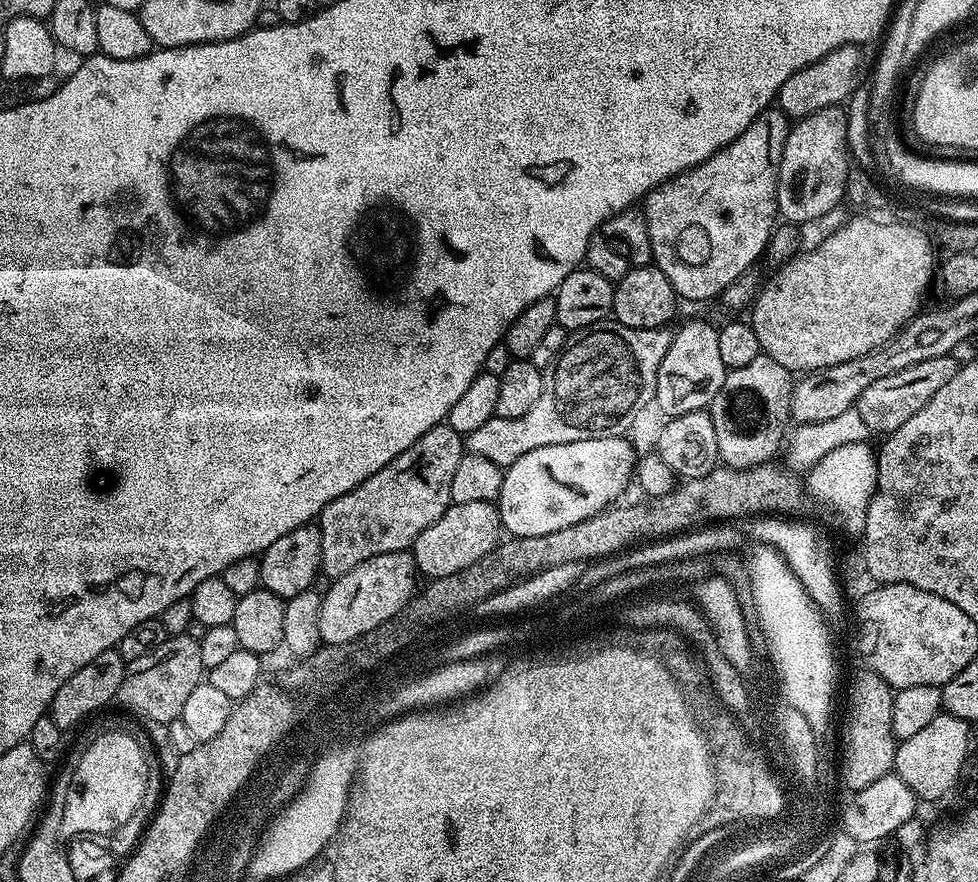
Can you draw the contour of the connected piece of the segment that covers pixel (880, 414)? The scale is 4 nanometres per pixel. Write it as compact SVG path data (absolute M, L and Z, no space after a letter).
M952 354L926 358L926 362L918 362L906 370L886 374L886 378L878 378L878 382L870 382L870 386L862 390L854 405L870 432L872 434L893 432L898 430L898 426L902 426L902 422L918 414L918 410L922 410L922 406L926 406L926 402L930 402L930 398L934 398L934 394L938 394L938 390L946 386L946 382L950 382L950 378L954 378L958 367L956 358Z

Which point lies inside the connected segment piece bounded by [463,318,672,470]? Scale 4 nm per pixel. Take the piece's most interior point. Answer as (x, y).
(606, 374)

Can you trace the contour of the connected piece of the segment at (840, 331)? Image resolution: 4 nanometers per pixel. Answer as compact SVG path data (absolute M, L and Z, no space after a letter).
M856 214L856 217L845 228L840 228L837 232L830 233L821 242L820 248L814 249L813 252L808 252L808 250L801 251L788 264L775 269L774 276L776 277L769 282L766 288L761 287L759 289L758 295L750 308L750 313L752 312L750 323L758 334L761 353L774 358L774 362L778 362L781 366L786 366L788 372L793 374L817 372L819 368L838 366L838 362L850 362L850 358L862 358L862 354L866 354L870 350L885 344L899 328L903 328L913 316L921 311L920 299L923 298L924 291L928 288L928 279L931 276L933 279L934 276L934 264L932 268L932 250L934 251L934 248L930 243L928 233L915 224L885 222L880 218L871 220L868 216L870 215Z

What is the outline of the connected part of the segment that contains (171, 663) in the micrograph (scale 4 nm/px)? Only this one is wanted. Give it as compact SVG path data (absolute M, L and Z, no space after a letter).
M185 635L169 636L162 646L158 646L158 650L154 650L154 654L127 661L115 703L152 724L167 726L180 718L182 706L186 706L186 698L194 691L194 686L202 683L205 676L200 641Z

